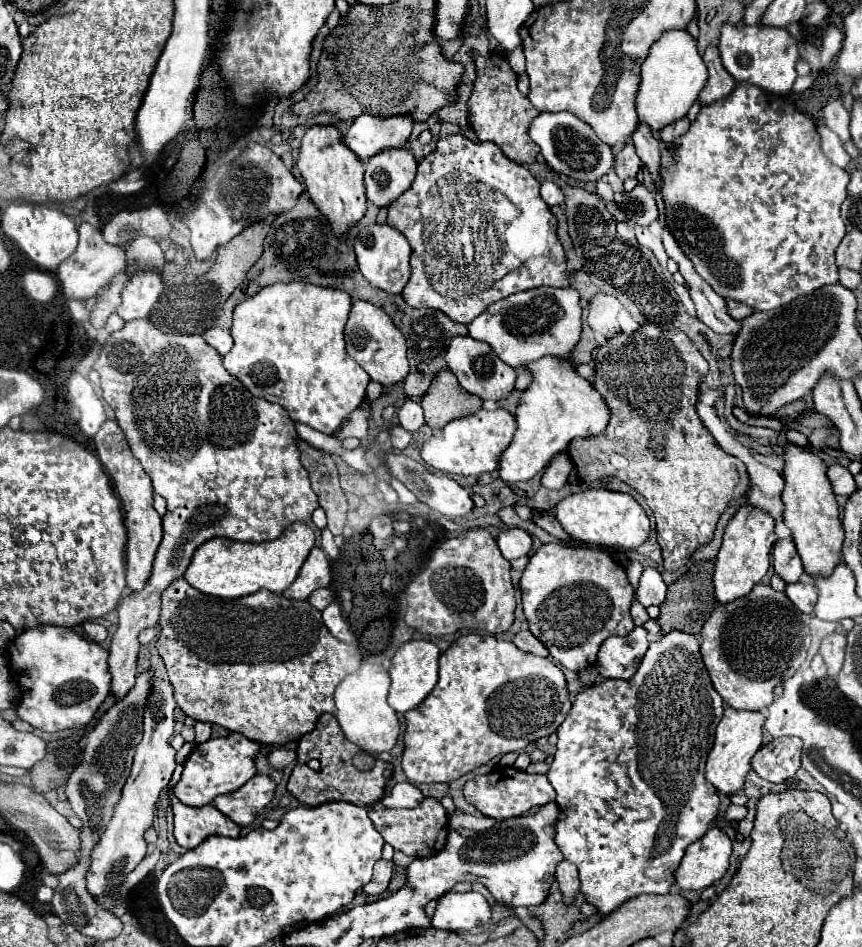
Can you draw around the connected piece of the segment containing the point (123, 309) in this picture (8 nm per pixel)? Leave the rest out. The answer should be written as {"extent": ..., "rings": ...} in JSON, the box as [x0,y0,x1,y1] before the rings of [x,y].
{"extent":[117,271,163,321],"rings":[[[153,271],[129,277],[129,283],[123,291],[123,303],[117,309],[117,313],[125,321],[145,319],[153,309],[153,305],[157,303],[161,289],[163,289],[163,279],[161,275],[153,275]]]}

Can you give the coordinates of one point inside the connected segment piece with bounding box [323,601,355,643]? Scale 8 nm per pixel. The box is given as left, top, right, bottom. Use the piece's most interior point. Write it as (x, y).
(332, 616)

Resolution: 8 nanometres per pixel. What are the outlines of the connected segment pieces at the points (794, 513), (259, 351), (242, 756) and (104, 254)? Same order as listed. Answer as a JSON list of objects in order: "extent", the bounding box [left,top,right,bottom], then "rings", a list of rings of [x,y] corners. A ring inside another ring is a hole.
[{"extent":[783,445,843,577],"rings":[[[787,445],[783,451],[785,459],[785,489],[783,489],[783,521],[791,529],[797,553],[803,561],[803,569],[809,577],[829,577],[833,569],[843,563],[841,545],[843,545],[843,527],[839,521],[839,505],[835,493],[827,479],[827,465],[801,449],[799,445]]]},{"extent":[225,281,371,435],"rings":[[[301,281],[273,283],[259,289],[253,297],[233,309],[233,349],[225,355],[225,369],[235,375],[255,397],[279,403],[293,421],[305,423],[325,435],[333,435],[341,421],[365,401],[365,389],[371,377],[345,351],[343,329],[353,299],[333,287],[319,287]]]},{"extent":[173,733,259,807],"rings":[[[237,733],[209,739],[197,745],[195,751],[183,763],[183,773],[179,783],[173,787],[173,795],[189,807],[203,807],[211,803],[217,795],[237,791],[239,787],[245,785],[245,781],[253,777],[253,769],[255,769],[253,759],[257,751],[259,751],[259,745],[255,745],[251,739],[245,739],[243,735],[237,735]]]},{"extent":[57,223,125,299],"rings":[[[81,223],[79,227],[79,247],[77,251],[65,259],[57,269],[57,279],[61,283],[61,291],[71,299],[89,299],[97,295],[101,287],[105,287],[119,271],[125,271],[125,251],[105,243],[101,231],[93,229],[89,223]]]}]

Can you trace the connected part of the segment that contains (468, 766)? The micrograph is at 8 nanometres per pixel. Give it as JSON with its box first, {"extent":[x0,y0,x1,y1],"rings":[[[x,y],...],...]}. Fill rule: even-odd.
{"extent":[403,633,571,783],"rings":[[[469,633],[459,637],[441,657],[439,657],[439,683],[437,687],[429,693],[429,699],[425,699],[425,703],[421,703],[421,707],[415,707],[413,711],[405,713],[407,719],[407,729],[405,729],[405,751],[403,751],[403,771],[407,775],[407,779],[411,783],[451,783],[453,779],[489,763],[493,757],[511,753],[511,751],[523,751],[527,745],[539,741],[541,737],[549,737],[551,733],[555,733],[559,729],[559,725],[563,723],[565,715],[571,709],[571,701],[569,701],[569,693],[567,693],[567,681],[563,671],[551,661],[551,659],[543,659],[543,657],[535,657],[531,653],[525,653],[521,649],[517,649],[513,643],[491,637],[491,635],[479,635],[479,633]]]}

